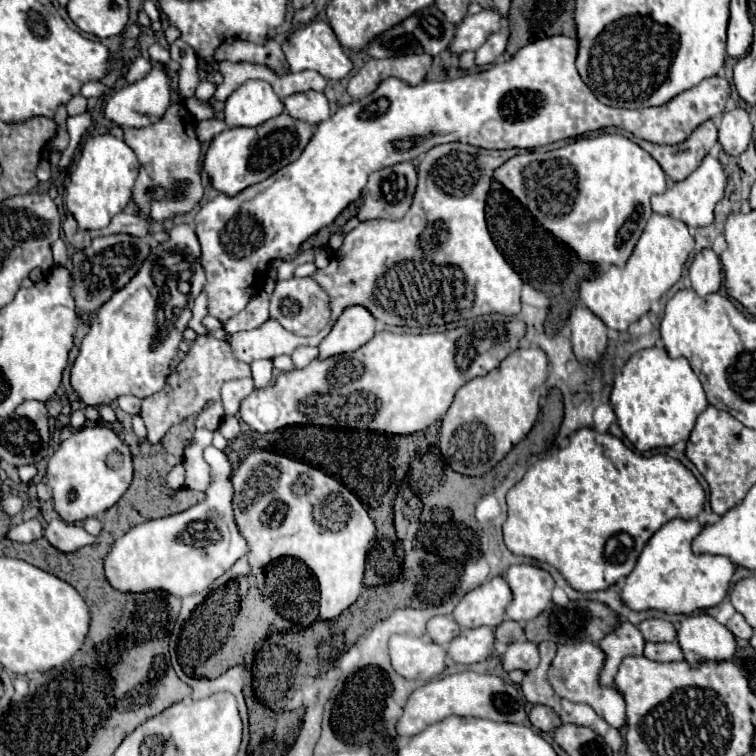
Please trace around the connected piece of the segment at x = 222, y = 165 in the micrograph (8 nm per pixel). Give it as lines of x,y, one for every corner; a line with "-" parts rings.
286,110
280,116
274,116
272,120
260,124
260,128
228,128
214,136
204,158
204,170
208,172
212,186
218,192
234,196
246,186
262,182
278,168
294,162
310,142
314,130
314,124
296,120
288,116

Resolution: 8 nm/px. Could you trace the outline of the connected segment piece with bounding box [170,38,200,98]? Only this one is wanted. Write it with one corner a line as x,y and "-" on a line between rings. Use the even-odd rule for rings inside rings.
174,40
170,44
170,54
172,60
180,62
180,96
188,98
194,94
198,82
200,82
200,70
198,70
198,56
192,48
188,48
188,44
184,44
184,40

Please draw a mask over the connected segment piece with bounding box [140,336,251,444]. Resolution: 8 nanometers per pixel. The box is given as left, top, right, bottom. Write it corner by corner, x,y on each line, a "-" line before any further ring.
198,336
190,346
190,352
182,358
176,370
168,376
164,390
148,396
142,400
140,416
148,428
148,442
158,444
162,436
174,426
182,424
188,416
200,414
204,408
212,406
214,402
222,402
220,388
226,380
251,377
249,364
240,362
232,356
230,344
224,340
216,340
212,336

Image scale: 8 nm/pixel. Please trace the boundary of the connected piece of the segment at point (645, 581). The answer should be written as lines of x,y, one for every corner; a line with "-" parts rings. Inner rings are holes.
670,520
658,532
654,532
654,536
646,542
646,546
642,550
642,554
636,562
636,568
628,574
628,578
624,580
624,584
620,588
620,598
630,610
636,610
636,612
662,610
668,614
692,614
694,610
706,610
706,608
712,608
724,600
736,566
724,556
710,556
710,554
696,556
696,554
692,554
690,542
700,530
702,530
702,524
698,520
690,520
690,522

